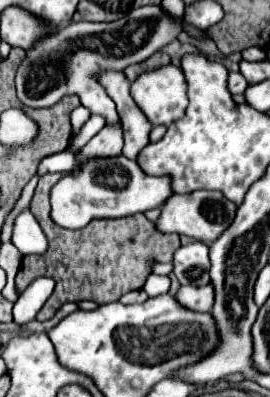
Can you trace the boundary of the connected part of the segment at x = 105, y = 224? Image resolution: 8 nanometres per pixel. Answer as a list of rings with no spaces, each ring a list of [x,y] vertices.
[[[70,172],[44,174],[36,186],[32,198],[32,214],[40,222],[44,234],[48,236],[50,248],[42,256],[24,256],[22,268],[16,276],[16,290],[24,292],[26,286],[38,276],[48,276],[56,282],[56,288],[44,308],[38,312],[38,320],[50,320],[56,310],[66,302],[94,300],[96,304],[116,302],[122,294],[130,290],[140,290],[146,278],[152,274],[154,262],[170,262],[174,250],[180,246],[178,234],[164,234],[150,222],[144,214],[134,214],[116,220],[92,220],[86,228],[66,230],[60,228],[50,218],[50,190],[56,180],[68,176]]]

